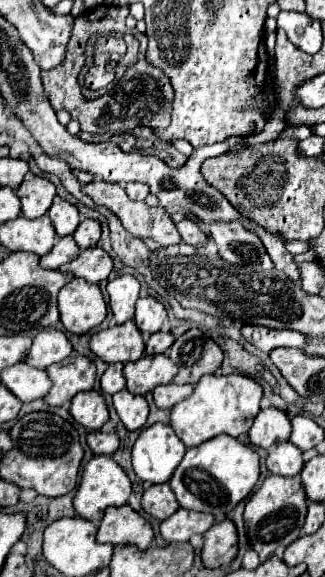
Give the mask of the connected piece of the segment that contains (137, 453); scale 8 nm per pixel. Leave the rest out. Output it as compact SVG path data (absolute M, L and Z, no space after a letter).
M163 422L143 428L131 452L135 474L149 484L169 482L183 456L185 444L175 436L175 430Z

